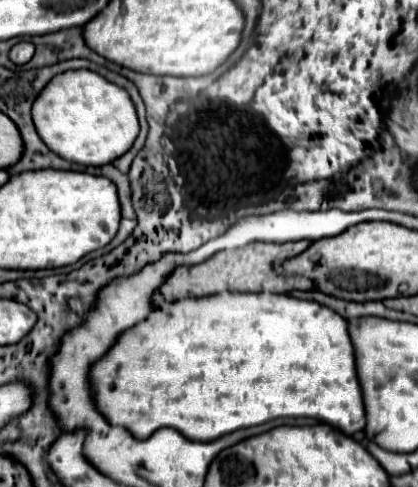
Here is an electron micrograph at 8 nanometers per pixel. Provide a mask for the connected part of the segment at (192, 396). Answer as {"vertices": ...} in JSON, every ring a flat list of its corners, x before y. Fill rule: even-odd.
{"vertices":[[217,293,213,297,189,297,157,307,149,317,145,317,145,321,141,321,141,325,135,325,133,329,127,329,121,337,117,337,113,349,109,349,109,353,105,353,101,361,95,361,91,365,89,385,93,385,93,401,97,401,97,409,101,409,105,417,109,417,109,425,125,425,125,429,129,429,129,433,133,433,133,437,137,439,145,439,161,427,171,427,177,429,183,437,189,437,191,441,213,441,237,429,261,425,277,417,313,417,317,421,325,421,327,425,337,427,345,435,353,435,365,427,365,407,361,401,361,389,357,385,353,345,349,341,345,319,329,307,323,307,315,301,301,301,289,295]]}

